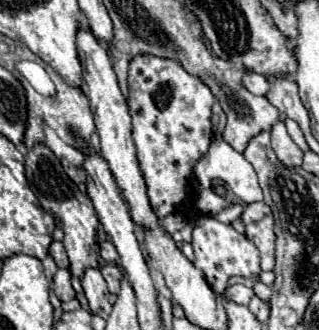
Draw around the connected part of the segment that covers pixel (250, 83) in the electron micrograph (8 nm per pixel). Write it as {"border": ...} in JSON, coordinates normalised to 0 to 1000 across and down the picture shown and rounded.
{"border":[[[768,218],[762,255],[787,285],[812,285],[812,291],[831,291],[843,273],[843,242],[806,218]]]}

